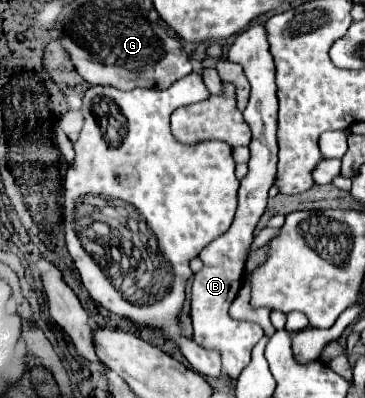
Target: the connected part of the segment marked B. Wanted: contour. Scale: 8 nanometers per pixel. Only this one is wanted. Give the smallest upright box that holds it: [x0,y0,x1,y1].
[192,22,278,378]

